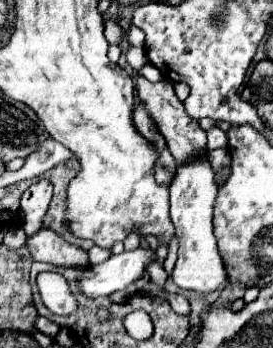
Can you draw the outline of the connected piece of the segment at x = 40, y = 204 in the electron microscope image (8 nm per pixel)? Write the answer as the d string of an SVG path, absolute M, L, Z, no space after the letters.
M47 179L31 185L23 197L21 197L21 211L19 211L19 217L21 217L21 227L23 231L27 233L27 237L35 235L39 229L41 229L41 221L45 217L45 211L49 207L49 201L51 201L51 195L53 195L53 185L49 185Z

